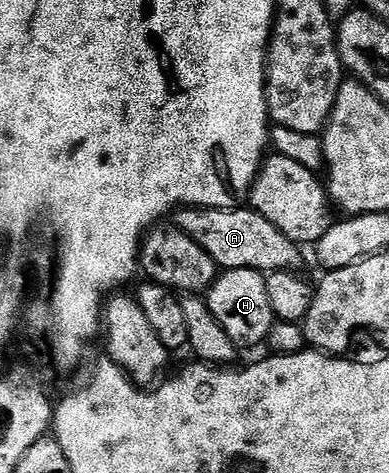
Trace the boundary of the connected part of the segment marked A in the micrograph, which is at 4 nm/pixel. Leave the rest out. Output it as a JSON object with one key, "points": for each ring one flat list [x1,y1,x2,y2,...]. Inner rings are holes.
{"points":[[250,206,238,207,184,207,176,210,174,222,209,257,213,257,216,268,232,271,233,269,249,269,270,273,273,271,295,271,303,263,300,244,295,243,273,221,265,221,261,213,252,211]]}

